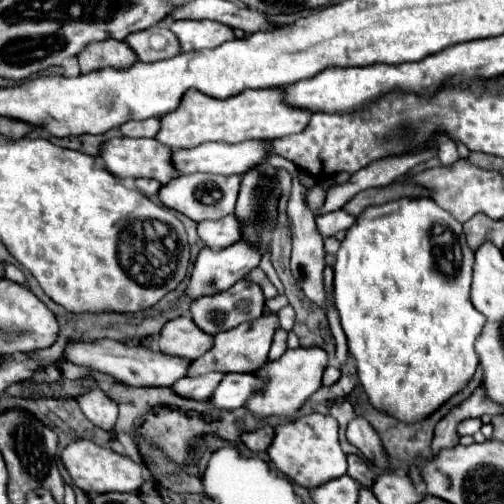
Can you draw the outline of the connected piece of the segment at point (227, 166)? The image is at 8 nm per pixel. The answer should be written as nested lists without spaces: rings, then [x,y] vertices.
[[[246,140],[246,144],[222,144],[222,142],[206,142],[196,148],[174,152],[174,166],[180,174],[222,174],[242,176],[264,164],[268,156],[268,148],[264,140]]]

